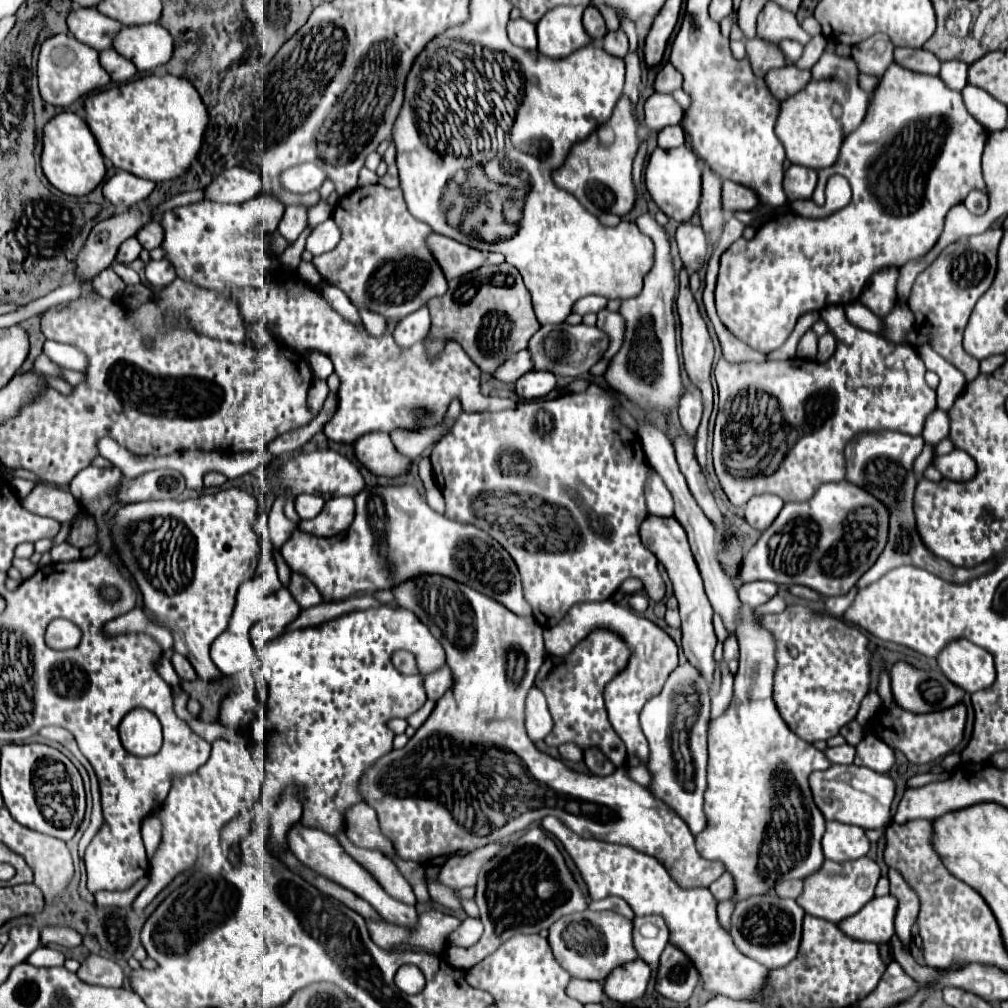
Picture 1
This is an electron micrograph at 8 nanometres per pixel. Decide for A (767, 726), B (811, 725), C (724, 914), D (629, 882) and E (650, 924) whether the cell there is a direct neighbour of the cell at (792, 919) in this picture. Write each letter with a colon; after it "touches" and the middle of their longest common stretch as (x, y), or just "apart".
A: touches (754, 895)
B: apart
C: touches (731, 916)
D: touches (745, 954)
E: apart

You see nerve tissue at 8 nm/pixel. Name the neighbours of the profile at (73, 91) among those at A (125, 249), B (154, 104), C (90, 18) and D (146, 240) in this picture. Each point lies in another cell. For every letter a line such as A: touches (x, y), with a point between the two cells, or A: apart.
A: apart
B: touches (98, 89)
C: touches (83, 43)
D: apart

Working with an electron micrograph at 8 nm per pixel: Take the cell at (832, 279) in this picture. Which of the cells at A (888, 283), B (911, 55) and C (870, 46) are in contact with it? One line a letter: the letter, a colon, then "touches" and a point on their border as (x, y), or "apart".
A: touches (872, 276)
B: touches (913, 70)
C: touches (886, 69)

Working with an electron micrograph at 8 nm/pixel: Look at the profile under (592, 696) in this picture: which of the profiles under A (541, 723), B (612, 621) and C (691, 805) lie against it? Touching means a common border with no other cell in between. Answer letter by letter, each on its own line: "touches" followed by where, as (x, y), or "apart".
A: touches (547, 709)
B: touches (611, 680)
C: touches (649, 774)

